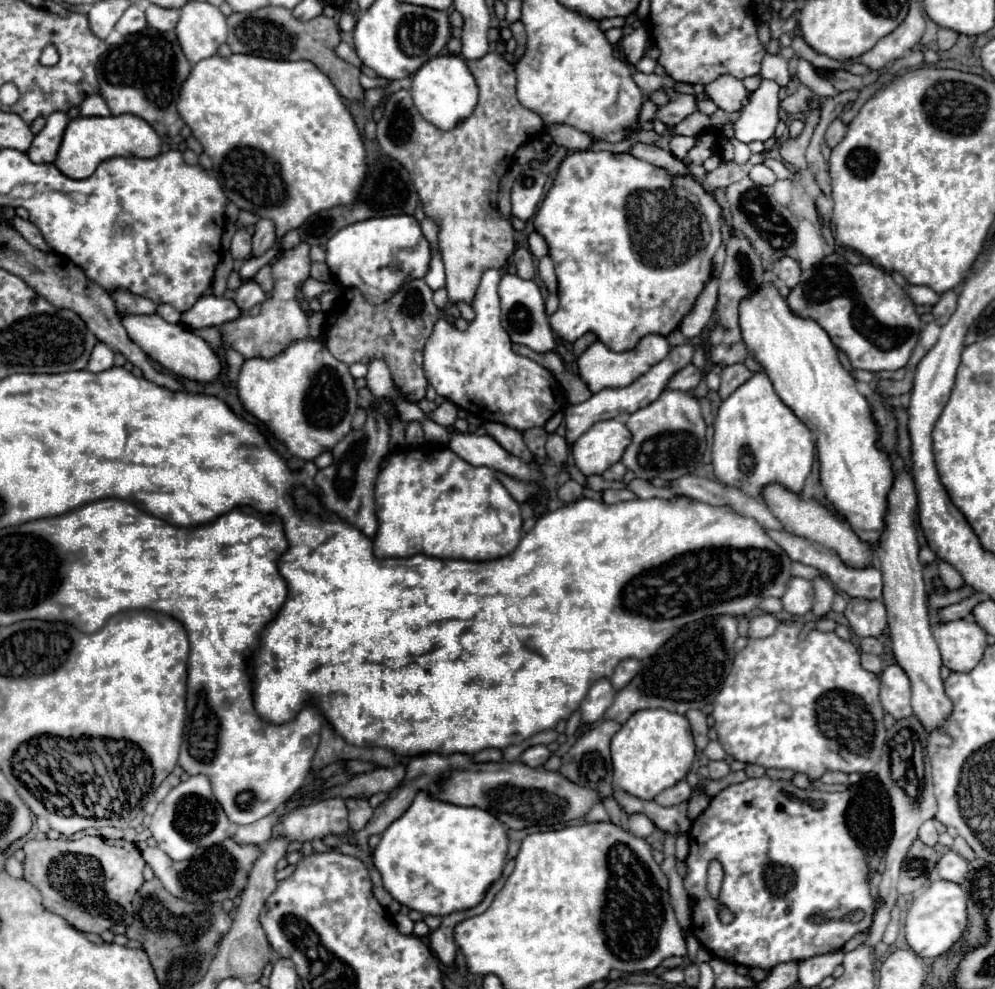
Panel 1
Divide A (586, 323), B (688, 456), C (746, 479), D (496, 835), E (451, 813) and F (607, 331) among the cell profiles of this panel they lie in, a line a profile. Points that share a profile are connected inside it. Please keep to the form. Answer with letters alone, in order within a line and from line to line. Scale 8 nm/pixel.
A F
B
C
D E

